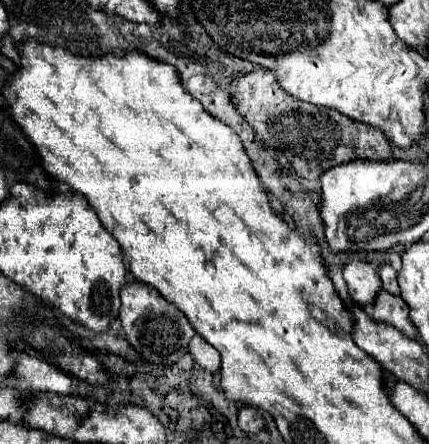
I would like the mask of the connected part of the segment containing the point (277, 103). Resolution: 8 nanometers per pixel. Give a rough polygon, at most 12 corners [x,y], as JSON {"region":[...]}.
{"region":[[258,68],[230,84],[258,140],[304,178],[382,160],[386,136],[284,92]]}

